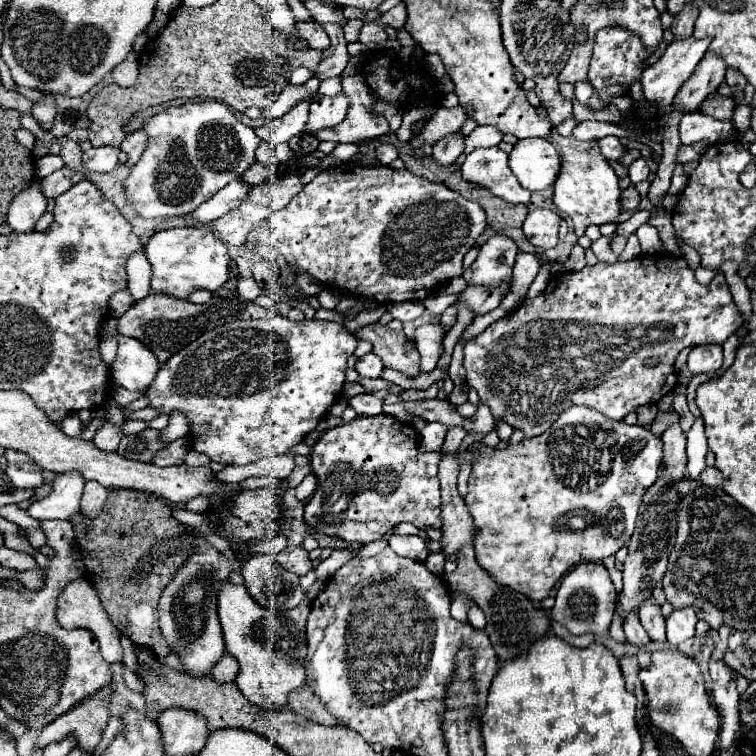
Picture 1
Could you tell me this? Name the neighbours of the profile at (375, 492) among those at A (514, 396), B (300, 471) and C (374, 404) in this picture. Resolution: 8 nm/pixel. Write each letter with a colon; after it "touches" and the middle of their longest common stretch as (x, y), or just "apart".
A: apart
B: touches (310, 464)
C: touches (369, 415)

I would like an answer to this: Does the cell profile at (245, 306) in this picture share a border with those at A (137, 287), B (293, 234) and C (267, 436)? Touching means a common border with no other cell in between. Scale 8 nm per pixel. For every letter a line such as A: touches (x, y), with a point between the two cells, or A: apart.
A: touches (142, 297)
B: apart
C: touches (213, 328)

